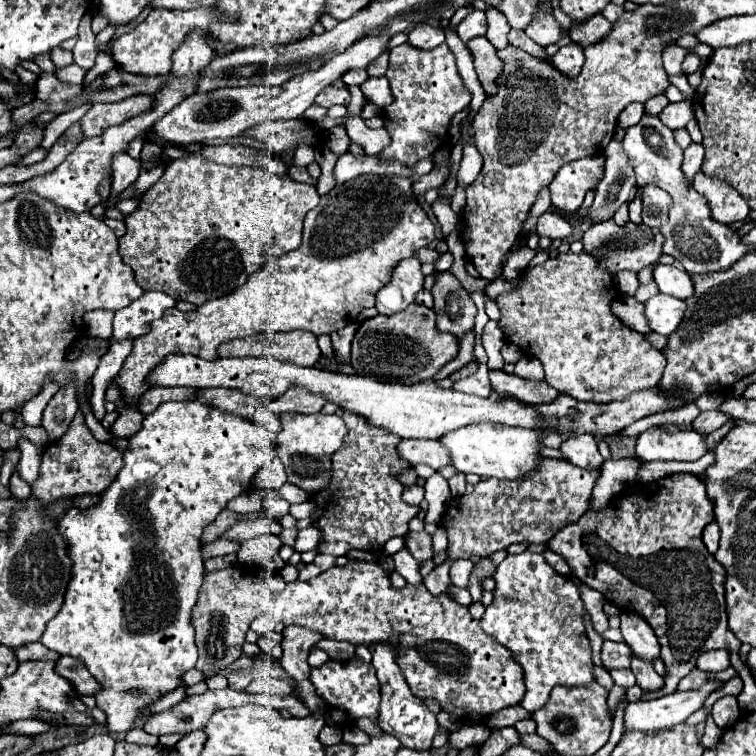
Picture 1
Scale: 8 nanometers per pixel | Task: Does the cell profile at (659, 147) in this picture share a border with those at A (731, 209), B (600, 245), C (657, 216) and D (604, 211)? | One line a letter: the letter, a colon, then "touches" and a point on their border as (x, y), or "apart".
A: touches (708, 205)
B: touches (663, 239)
C: touches (667, 193)
D: touches (630, 162)

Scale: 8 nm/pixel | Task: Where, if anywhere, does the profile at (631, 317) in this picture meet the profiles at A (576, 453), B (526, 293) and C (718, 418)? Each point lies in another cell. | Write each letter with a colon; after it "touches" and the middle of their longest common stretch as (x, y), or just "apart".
A: apart
B: touches (621, 320)
C: apart

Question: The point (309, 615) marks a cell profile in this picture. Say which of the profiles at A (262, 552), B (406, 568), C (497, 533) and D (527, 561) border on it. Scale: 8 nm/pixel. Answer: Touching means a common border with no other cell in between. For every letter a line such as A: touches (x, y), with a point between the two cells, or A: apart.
A: apart
B: touches (414, 585)
C: touches (429, 591)
D: touches (511, 653)

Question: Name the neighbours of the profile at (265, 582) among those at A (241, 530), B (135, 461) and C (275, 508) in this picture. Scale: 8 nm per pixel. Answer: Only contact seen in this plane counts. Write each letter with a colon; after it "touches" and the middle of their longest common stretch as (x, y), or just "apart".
A: apart
B: touches (191, 622)
C: apart

